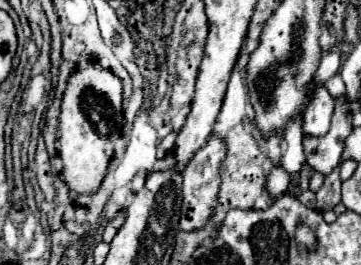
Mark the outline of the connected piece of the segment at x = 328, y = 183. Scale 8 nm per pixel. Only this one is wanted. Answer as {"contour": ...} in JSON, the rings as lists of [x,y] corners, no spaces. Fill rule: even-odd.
{"contour":[[[340,164],[326,176],[322,188],[316,192],[318,210],[320,210],[320,212],[332,210],[332,208],[340,202],[340,192],[338,192],[338,170],[340,170]]]}

